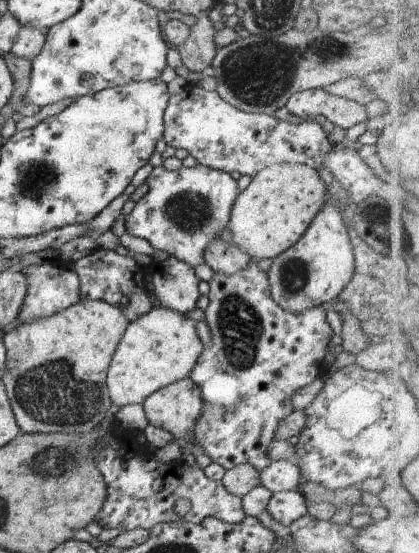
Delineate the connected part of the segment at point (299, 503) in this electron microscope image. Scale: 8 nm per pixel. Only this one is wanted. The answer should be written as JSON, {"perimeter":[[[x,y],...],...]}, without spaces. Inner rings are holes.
{"perimeter":[[[300,490],[279,491],[272,494],[267,509],[269,514],[284,526],[305,516],[309,501]]]}

